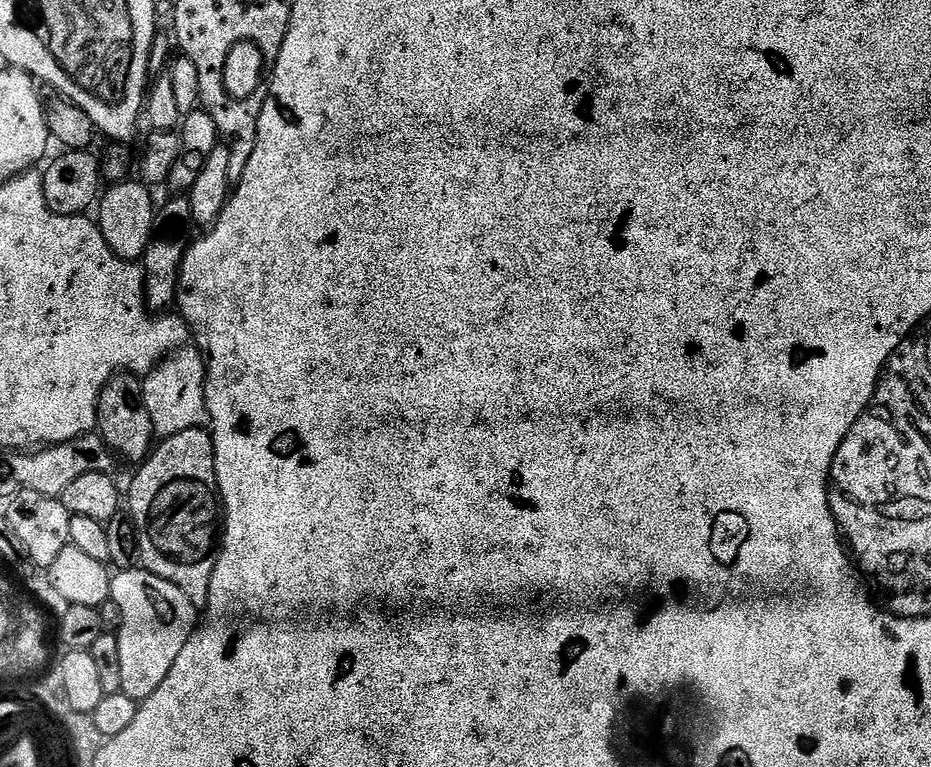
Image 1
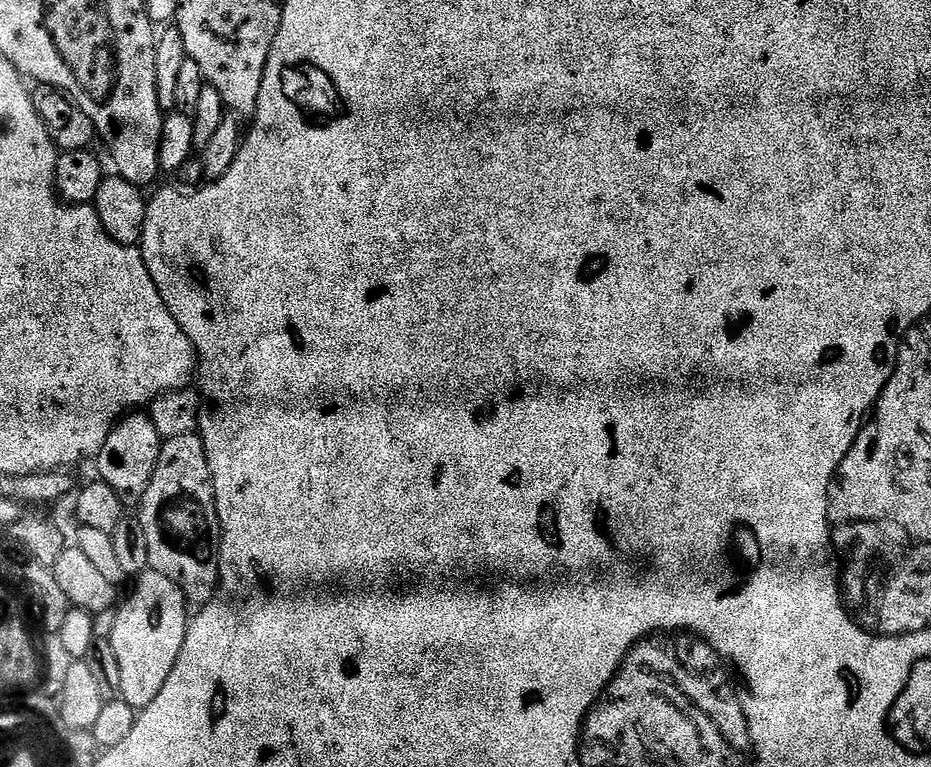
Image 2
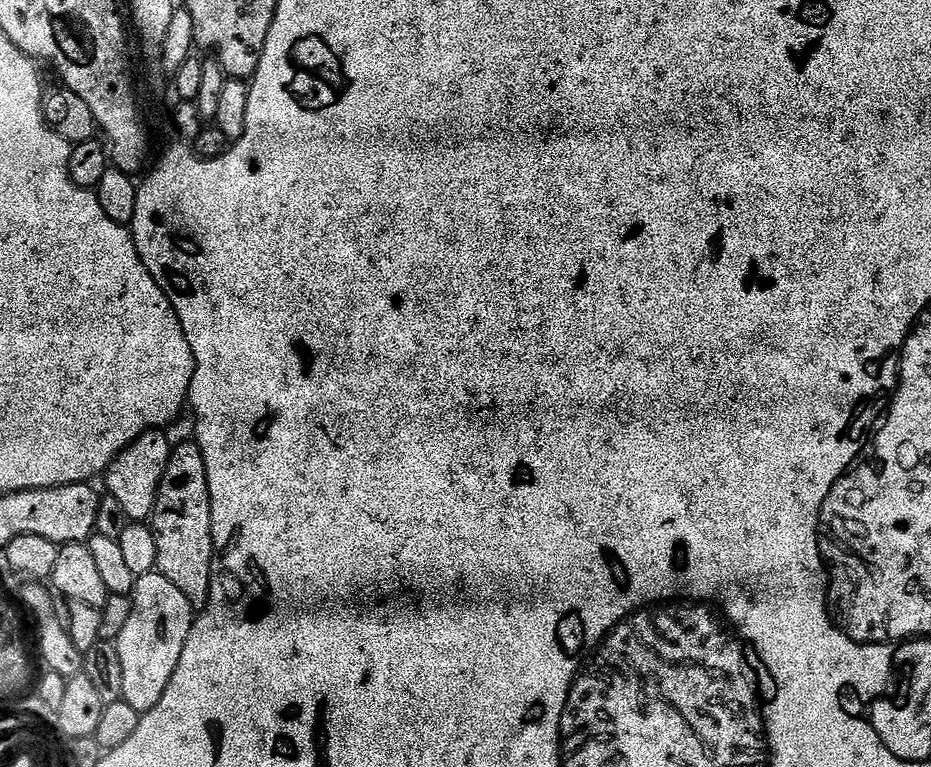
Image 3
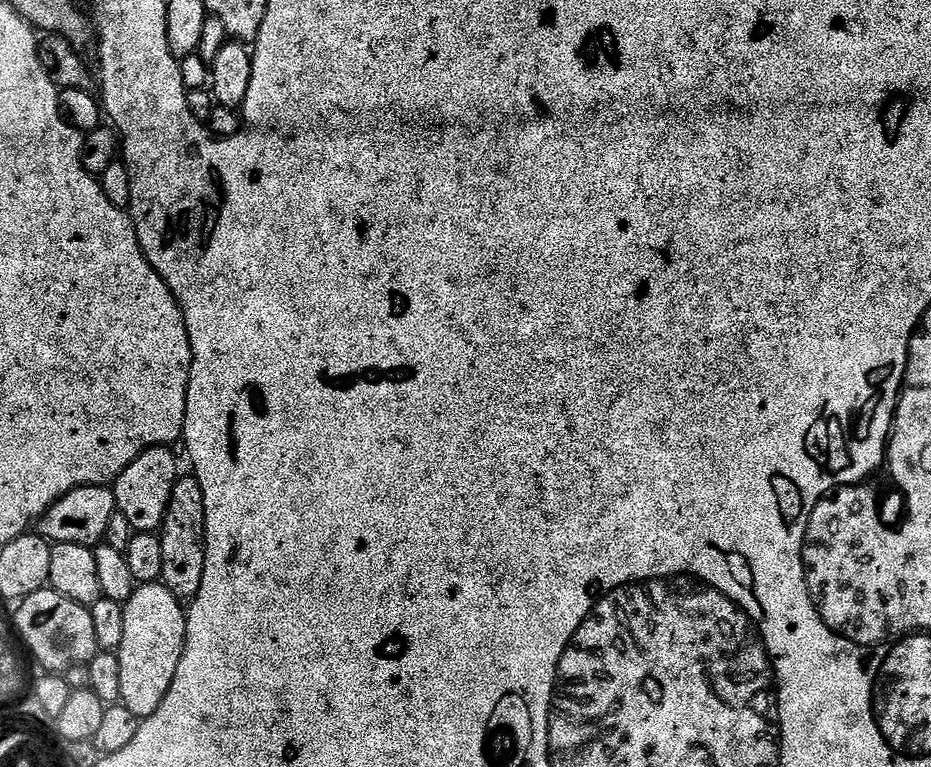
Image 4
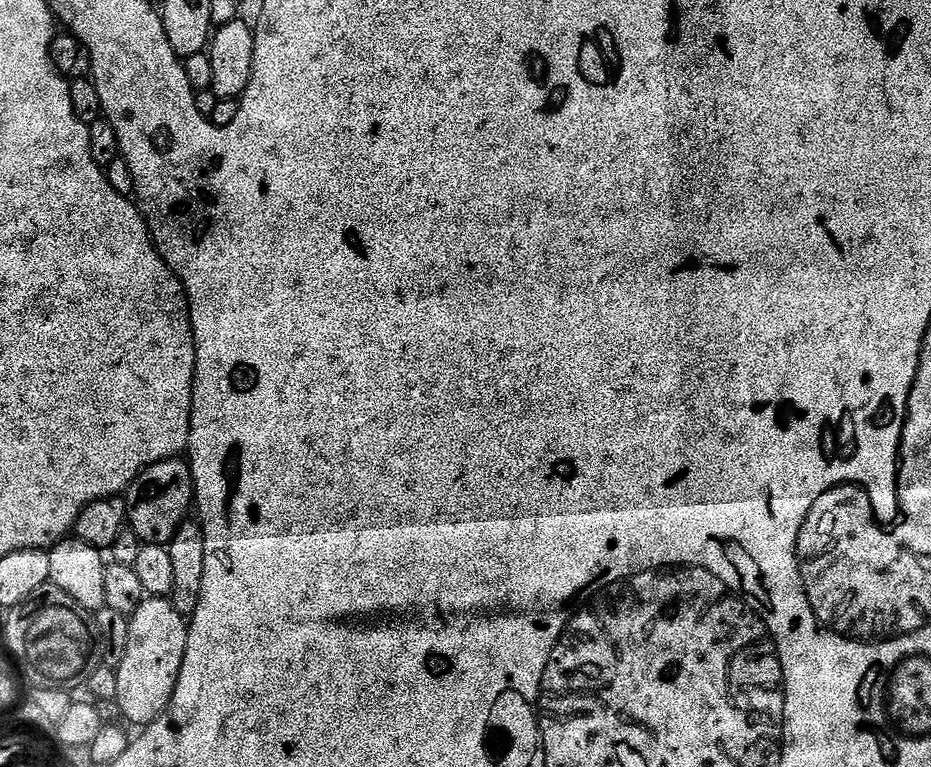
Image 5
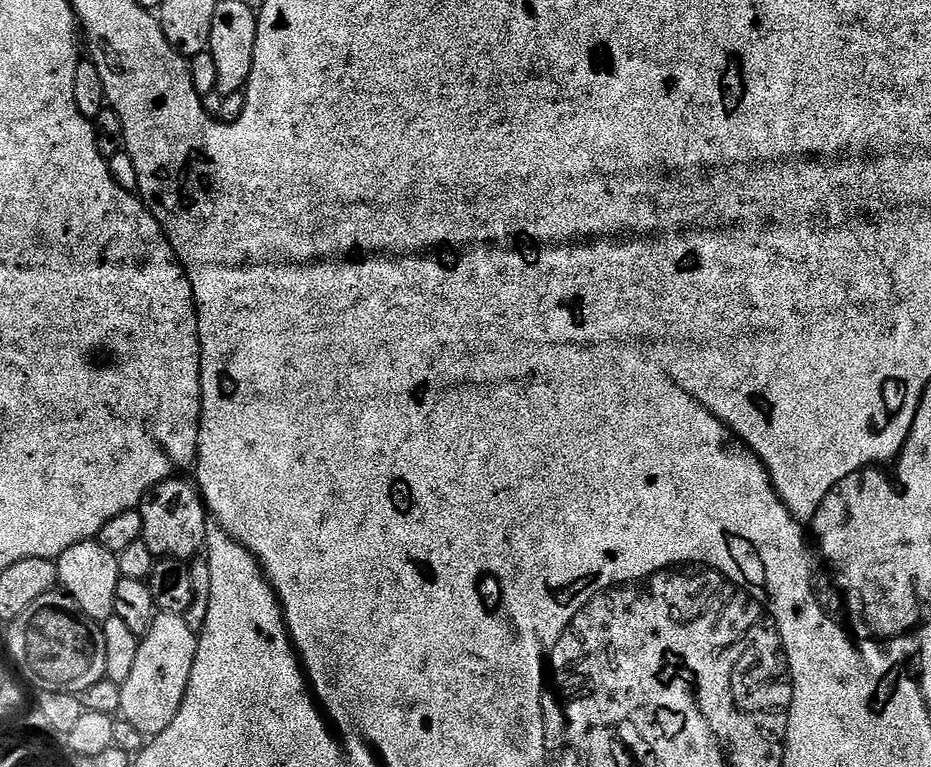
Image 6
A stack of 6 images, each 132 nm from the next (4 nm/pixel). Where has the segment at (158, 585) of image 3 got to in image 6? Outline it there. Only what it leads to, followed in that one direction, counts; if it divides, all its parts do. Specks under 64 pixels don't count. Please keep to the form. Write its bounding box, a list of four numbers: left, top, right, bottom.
[119,614,197,738]

